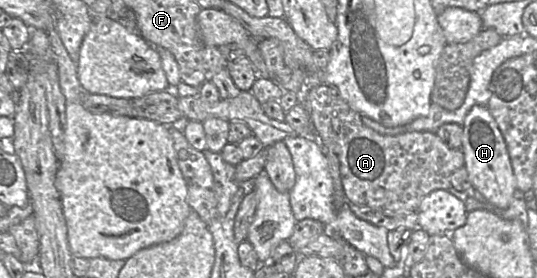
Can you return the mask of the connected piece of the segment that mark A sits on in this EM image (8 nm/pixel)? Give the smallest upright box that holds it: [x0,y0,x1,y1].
[307,84,464,212]

